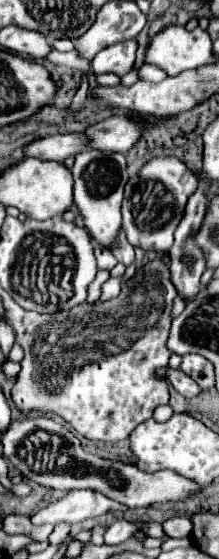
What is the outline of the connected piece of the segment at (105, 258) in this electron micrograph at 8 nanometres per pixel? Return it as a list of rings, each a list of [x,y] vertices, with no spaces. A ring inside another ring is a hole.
[[[98,245],[94,249],[94,254],[97,260],[98,270],[111,270],[118,263],[113,254],[102,246]]]

